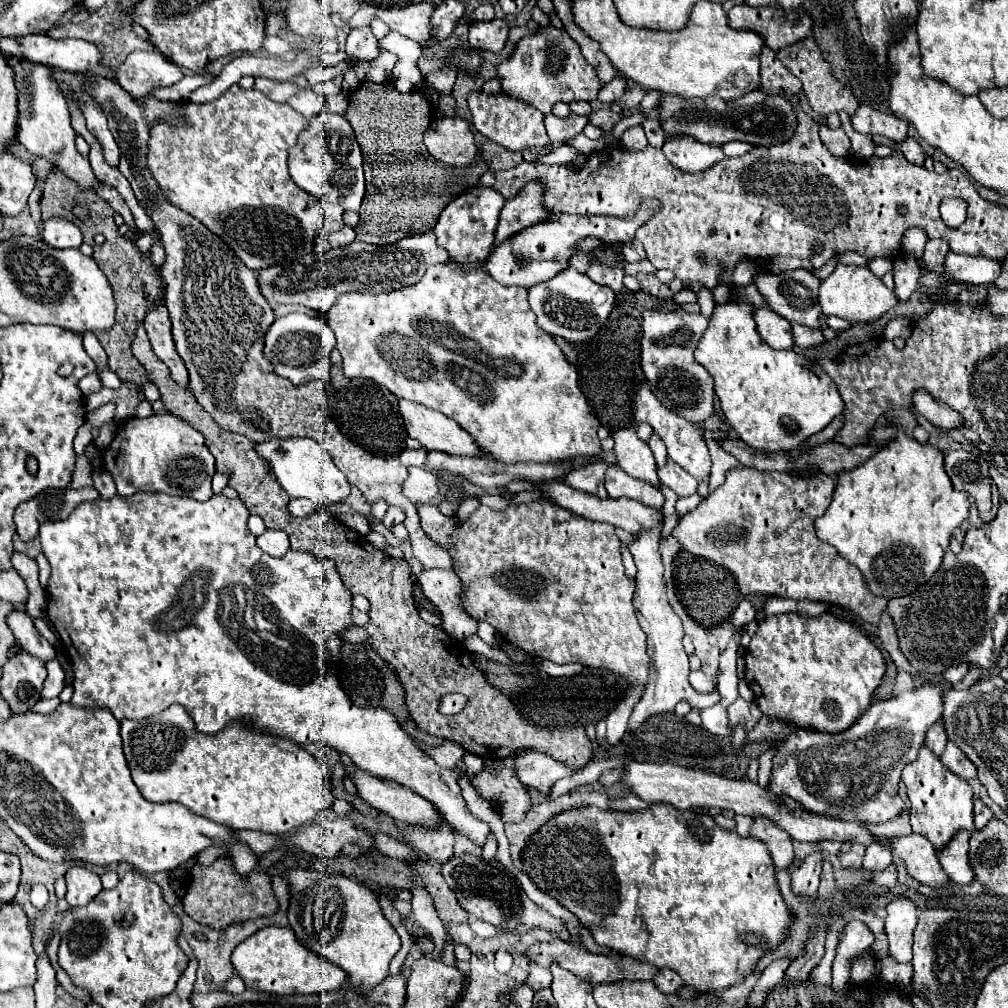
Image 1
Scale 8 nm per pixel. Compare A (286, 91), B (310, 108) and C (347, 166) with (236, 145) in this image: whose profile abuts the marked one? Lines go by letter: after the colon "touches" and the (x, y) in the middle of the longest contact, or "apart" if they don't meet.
A: touches (267, 96)
B: touches (297, 111)
C: touches (288, 167)

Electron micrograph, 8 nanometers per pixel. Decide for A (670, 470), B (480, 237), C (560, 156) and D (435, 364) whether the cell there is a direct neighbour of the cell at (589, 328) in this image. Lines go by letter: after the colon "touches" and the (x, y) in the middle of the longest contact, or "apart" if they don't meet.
A: apart
B: apart
C: apart
D: touches (536, 316)

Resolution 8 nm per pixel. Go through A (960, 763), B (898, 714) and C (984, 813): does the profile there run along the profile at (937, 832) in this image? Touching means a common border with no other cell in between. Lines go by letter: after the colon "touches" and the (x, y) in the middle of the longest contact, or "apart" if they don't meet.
A: touches (951, 771)
B: touches (911, 762)
C: touches (973, 814)

